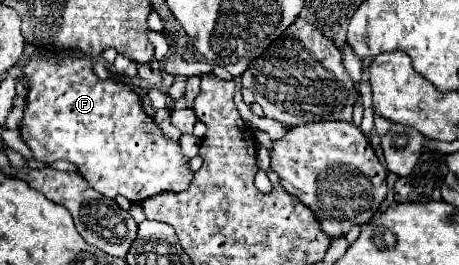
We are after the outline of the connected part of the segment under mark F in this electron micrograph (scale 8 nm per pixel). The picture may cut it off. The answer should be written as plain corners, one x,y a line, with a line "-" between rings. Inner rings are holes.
46,51
39,56
31,56
25,64
23,64
23,76
27,80
27,106
25,106
25,112
23,112
23,120
21,120
21,126
19,126
19,132
21,132
21,138
23,142
29,146
29,150
33,152
33,160
37,162
43,162
43,164
53,164
55,160
69,160
71,164
77,166
77,172
89,182
89,186
93,186
99,194
107,196
107,198
115,198
115,196
125,196
129,202
143,202
145,198
151,198
155,194
161,194
161,192
183,192
187,190
189,182
193,180
193,170
189,168
189,160
183,156
181,152
181,146
179,142
175,140
169,140
163,136
161,128
153,122
151,116
147,116
143,112
143,104
141,104
141,96
127,84
123,82
117,82
113,78
107,78
107,80
101,80
95,72
93,72
93,66
91,66
91,60
83,58
83,56
77,56
77,54
65,54
63,58
58,58
57,53
52,51

